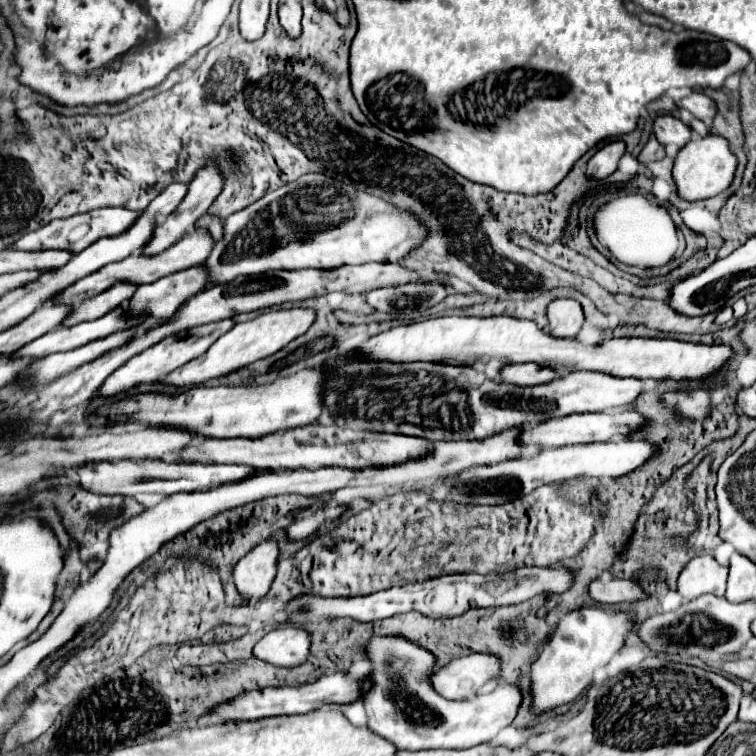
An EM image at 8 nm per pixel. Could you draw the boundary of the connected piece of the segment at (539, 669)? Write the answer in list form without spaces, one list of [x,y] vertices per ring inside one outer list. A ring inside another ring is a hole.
[[[600,605],[582,607],[564,615],[548,647],[544,647],[540,657],[532,663],[532,713],[548,713],[560,705],[572,703],[592,683],[594,671],[604,667],[624,645],[626,635],[632,631],[632,621],[632,613],[608,613]]]

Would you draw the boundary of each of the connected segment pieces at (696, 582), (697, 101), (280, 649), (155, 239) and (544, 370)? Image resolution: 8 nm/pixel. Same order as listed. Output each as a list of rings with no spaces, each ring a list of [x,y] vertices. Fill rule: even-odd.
[[[696,555],[678,577],[678,593],[684,599],[696,599],[704,593],[712,595],[724,595],[726,591],[726,575],[728,569],[722,567],[714,557],[710,555]]]
[[[692,93],[688,97],[678,99],[676,107],[690,111],[694,117],[704,121],[706,125],[710,125],[714,115],[716,115],[716,103],[712,99],[708,99],[706,95],[702,95],[702,93]]]
[[[302,627],[274,629],[264,635],[256,647],[254,657],[276,667],[296,667],[306,661],[310,653],[310,635]]]
[[[202,167],[202,169],[198,171],[198,175],[194,177],[194,181],[190,183],[188,193],[186,193],[186,197],[182,199],[180,207],[178,207],[176,211],[172,211],[172,215],[168,215],[168,217],[164,217],[164,219],[160,221],[160,227],[156,227],[156,231],[152,233],[152,239],[144,245],[142,255],[146,255],[146,257],[158,255],[158,253],[166,251],[168,247],[172,247],[174,243],[178,243],[178,241],[182,239],[182,235],[184,235],[188,229],[192,229],[194,223],[196,223],[202,215],[208,213],[208,207],[212,205],[212,201],[214,201],[214,199],[218,197],[218,193],[222,191],[222,181],[224,181],[224,179],[222,179],[220,171],[216,171],[216,167]]]
[[[522,363],[522,365],[504,365],[502,379],[504,383],[518,385],[518,387],[536,387],[550,383],[558,377],[558,373],[550,367],[540,367],[536,363]]]

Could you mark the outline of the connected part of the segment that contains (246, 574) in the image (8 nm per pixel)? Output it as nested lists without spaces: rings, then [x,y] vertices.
[[[266,539],[246,553],[234,567],[234,585],[246,599],[260,599],[268,593],[278,563],[278,541]]]

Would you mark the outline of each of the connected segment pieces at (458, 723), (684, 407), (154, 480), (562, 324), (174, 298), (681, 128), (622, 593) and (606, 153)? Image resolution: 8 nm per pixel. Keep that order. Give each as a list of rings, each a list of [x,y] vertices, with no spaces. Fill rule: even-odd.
[[[374,639],[368,647],[368,657],[374,663],[372,691],[362,703],[368,713],[370,729],[388,739],[398,749],[468,749],[492,741],[508,727],[518,711],[522,695],[512,685],[498,685],[492,692],[465,701],[440,697],[428,683],[428,671],[436,667],[434,655],[412,647],[406,639]]]
[[[694,391],[694,393],[666,393],[662,395],[664,403],[672,409],[678,409],[684,419],[702,421],[708,417],[712,395],[708,391]]]
[[[120,461],[120,463],[88,463],[90,467],[80,467],[78,479],[84,489],[90,489],[94,493],[104,493],[104,495],[126,495],[126,497],[136,497],[144,493],[176,493],[176,491],[196,491],[204,487],[212,487],[216,483],[236,483],[244,481],[250,475],[254,475],[256,467],[246,467],[246,465],[180,465],[180,463],[166,463],[166,461],[144,461],[144,463],[132,463],[132,461]]]
[[[558,299],[548,305],[548,329],[550,335],[556,339],[576,339],[582,323],[584,313],[580,303],[574,299]]]
[[[200,265],[188,271],[178,271],[176,275],[168,275],[156,283],[140,285],[128,303],[126,315],[170,319],[192,295],[204,291],[204,283],[204,265]]]
[[[660,115],[654,119],[654,137],[662,145],[674,143],[678,147],[684,147],[692,137],[692,129],[688,129],[680,119],[672,115]]]
[[[600,579],[590,585],[590,595],[594,601],[612,605],[612,603],[636,603],[648,599],[648,593],[634,579],[612,579],[602,583]]]
[[[612,141],[606,143],[600,151],[596,151],[596,155],[588,161],[588,169],[586,175],[594,177],[594,179],[604,179],[608,175],[612,175],[618,167],[620,157],[626,151],[626,143],[624,141]]]

